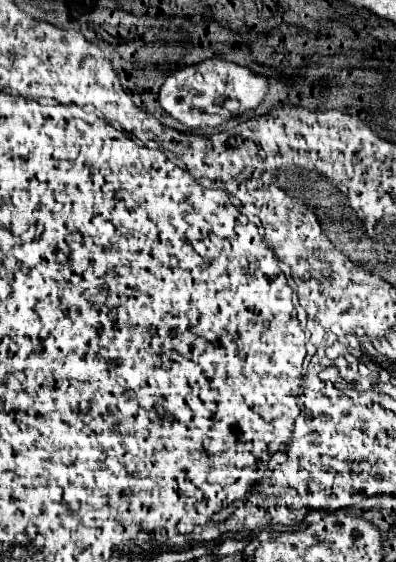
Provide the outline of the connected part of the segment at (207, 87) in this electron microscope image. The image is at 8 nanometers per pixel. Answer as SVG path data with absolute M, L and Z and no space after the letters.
M206 59L200 65L184 67L172 73L158 93L162 109L188 129L218 127L220 123L254 111L268 91L268 81L236 63Z

